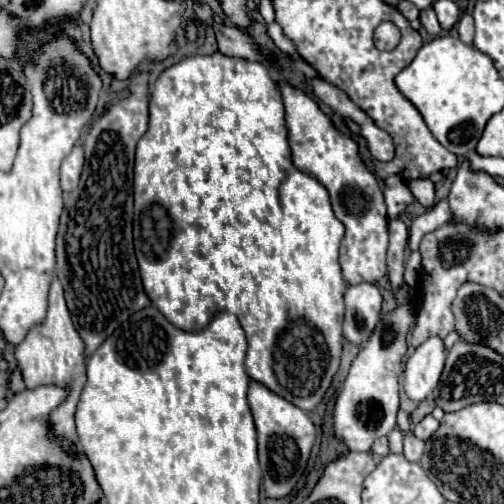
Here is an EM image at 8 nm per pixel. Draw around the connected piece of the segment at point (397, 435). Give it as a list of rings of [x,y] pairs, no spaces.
[[[395,429],[389,433],[389,449],[393,453],[403,453],[403,433],[401,429]]]

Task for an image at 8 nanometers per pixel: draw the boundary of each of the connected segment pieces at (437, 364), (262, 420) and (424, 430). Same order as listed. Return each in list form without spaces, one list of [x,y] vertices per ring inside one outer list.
[[[439,337],[421,343],[405,365],[405,395],[409,399],[425,399],[439,383],[445,363],[445,349]]]
[[[251,381],[247,393],[249,407],[253,411],[255,427],[257,427],[257,443],[259,443],[259,463],[263,473],[265,495],[271,499],[281,499],[293,493],[295,485],[305,473],[313,443],[315,443],[315,427],[305,411],[291,405],[283,397],[271,393],[265,385]]]
[[[427,415],[421,423],[415,425],[413,433],[415,433],[415,437],[419,437],[419,439],[423,439],[423,441],[429,441],[429,437],[437,431],[437,427],[439,427],[439,421],[433,419],[431,415]]]

